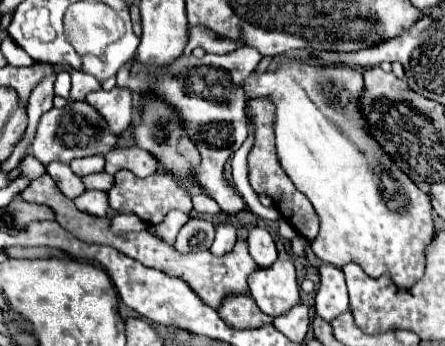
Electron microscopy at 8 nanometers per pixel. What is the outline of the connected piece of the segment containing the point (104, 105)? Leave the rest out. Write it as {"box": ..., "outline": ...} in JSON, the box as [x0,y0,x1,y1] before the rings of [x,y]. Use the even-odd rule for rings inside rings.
{"box":[85,88,133,134],"outline":[[[113,88],[113,90],[95,90],[85,98],[105,120],[113,134],[121,134],[129,128],[133,120],[131,110],[131,92],[129,88]]]}

